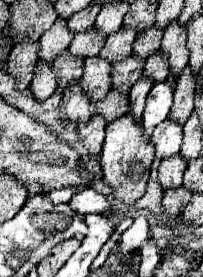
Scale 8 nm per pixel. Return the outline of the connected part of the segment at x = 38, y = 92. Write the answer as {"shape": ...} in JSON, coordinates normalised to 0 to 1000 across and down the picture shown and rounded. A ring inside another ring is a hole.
{"shape":[[[207,224],[177,231],[167,282],[158,282],[158,303],[148,303],[138,325],[158,332],[177,368],[217,368],[227,354],[246,354],[266,339],[266,325],[276,325],[276,267],[256,260],[246,231],[207,231]]]}

